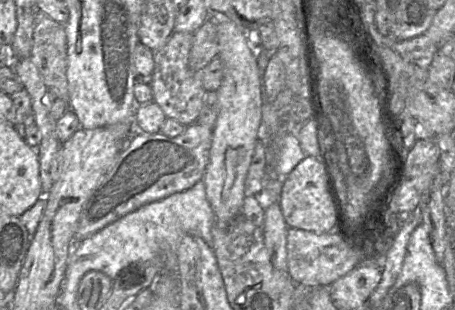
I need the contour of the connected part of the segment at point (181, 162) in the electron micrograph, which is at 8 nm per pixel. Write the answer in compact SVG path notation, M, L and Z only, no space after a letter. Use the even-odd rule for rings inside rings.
M192 124L181 135L168 137L161 132L139 132L134 126L133 135L119 153L114 166L84 205L74 241L93 235L144 205L183 192L202 180L210 159L212 133L213 129Z

